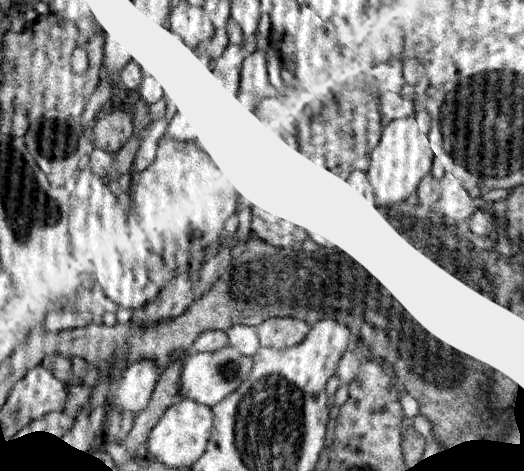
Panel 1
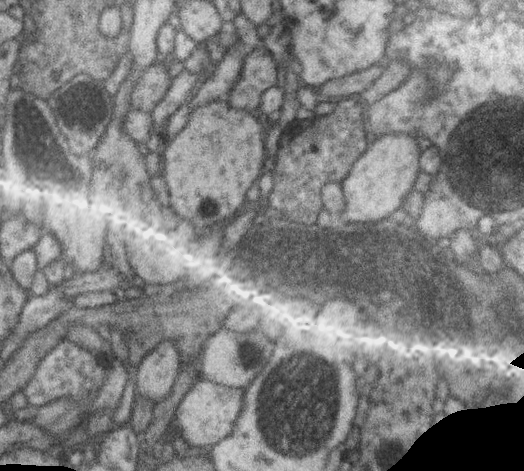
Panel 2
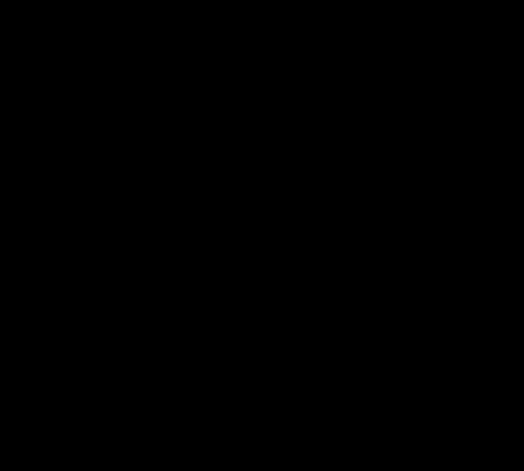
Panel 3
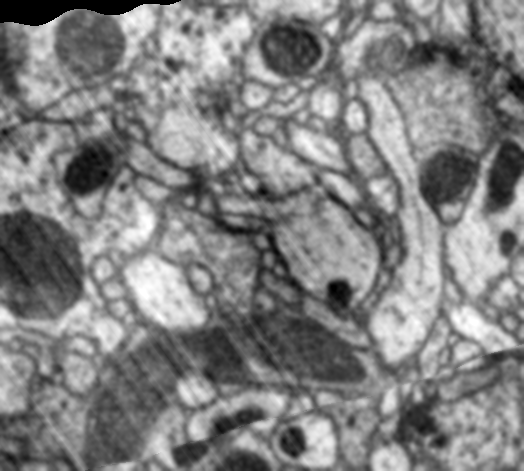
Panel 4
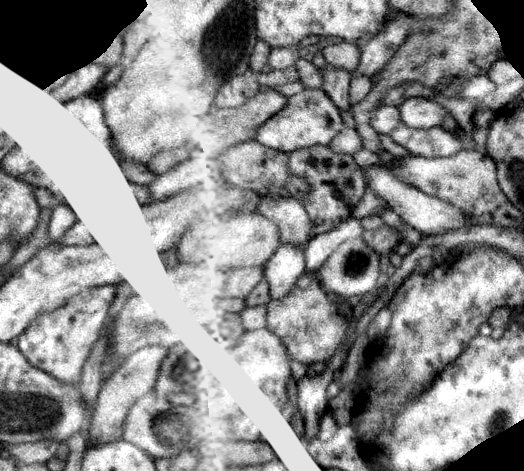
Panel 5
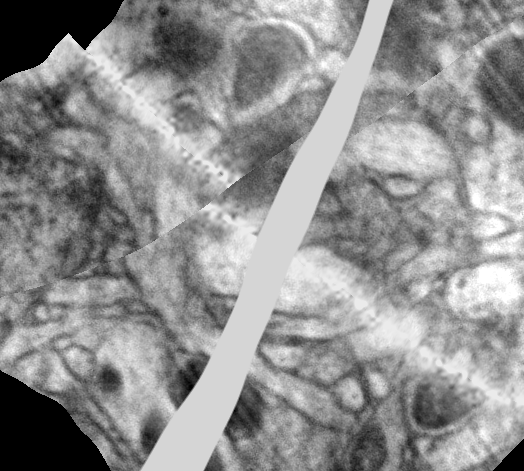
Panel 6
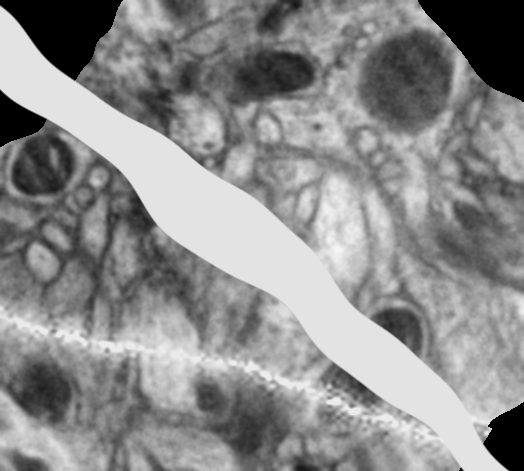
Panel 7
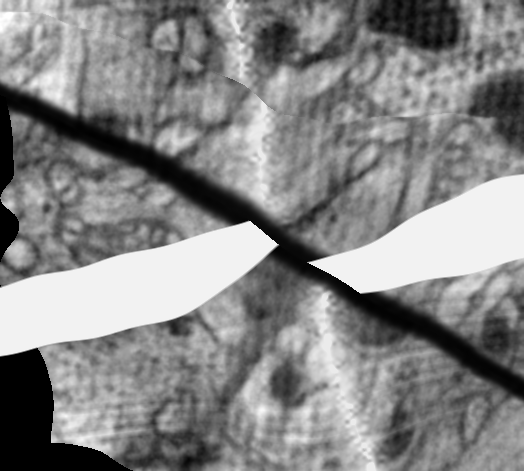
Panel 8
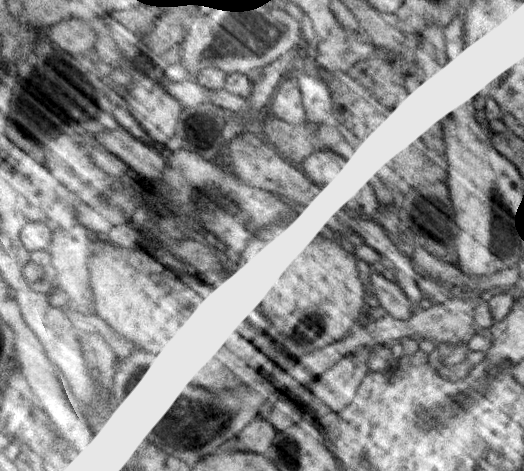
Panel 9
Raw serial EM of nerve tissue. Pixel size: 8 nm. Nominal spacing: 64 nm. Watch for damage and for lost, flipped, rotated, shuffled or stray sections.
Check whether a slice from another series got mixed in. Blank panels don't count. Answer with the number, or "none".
5

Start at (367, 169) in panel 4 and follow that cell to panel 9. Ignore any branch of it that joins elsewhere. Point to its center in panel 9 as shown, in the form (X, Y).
(294, 143)

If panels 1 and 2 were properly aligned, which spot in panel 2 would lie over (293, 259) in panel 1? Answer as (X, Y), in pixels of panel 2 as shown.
(306, 236)

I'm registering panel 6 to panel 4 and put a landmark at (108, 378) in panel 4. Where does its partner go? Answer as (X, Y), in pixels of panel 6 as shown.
(424, 28)

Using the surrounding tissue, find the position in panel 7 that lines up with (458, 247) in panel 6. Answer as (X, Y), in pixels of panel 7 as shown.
(246, 151)

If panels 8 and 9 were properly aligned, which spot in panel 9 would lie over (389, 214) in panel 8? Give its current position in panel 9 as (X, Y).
(104, 295)

